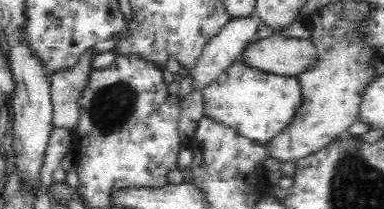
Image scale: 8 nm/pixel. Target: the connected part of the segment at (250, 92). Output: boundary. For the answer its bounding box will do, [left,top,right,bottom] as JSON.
[199,57,301,146]

